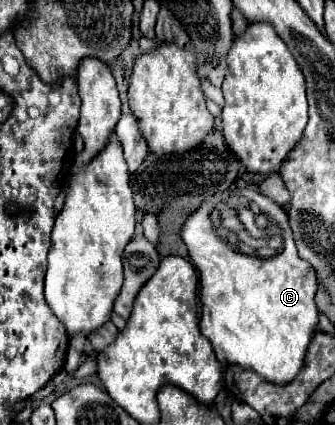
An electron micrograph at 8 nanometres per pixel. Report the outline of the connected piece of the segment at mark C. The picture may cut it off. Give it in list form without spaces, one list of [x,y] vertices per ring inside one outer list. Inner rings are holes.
[[[233,188],[207,196],[201,208],[187,218],[181,236],[201,278],[199,328],[213,344],[217,360],[251,370],[273,384],[293,382],[305,364],[307,348],[319,328],[319,310],[315,306],[317,280],[313,268],[297,254],[285,208],[269,202],[257,190]]]

